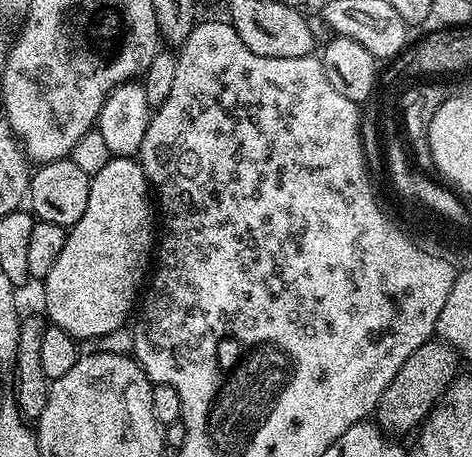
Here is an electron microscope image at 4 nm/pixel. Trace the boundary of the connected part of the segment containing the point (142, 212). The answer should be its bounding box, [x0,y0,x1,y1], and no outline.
[42,157,158,340]

